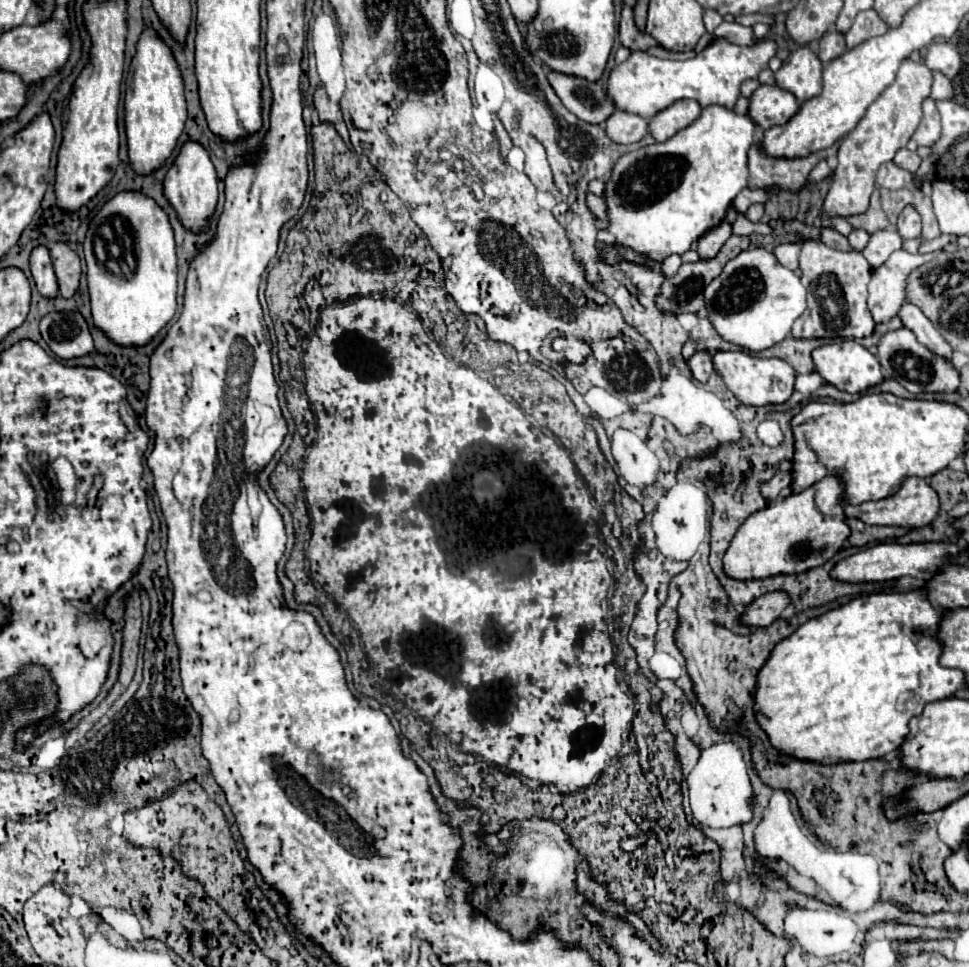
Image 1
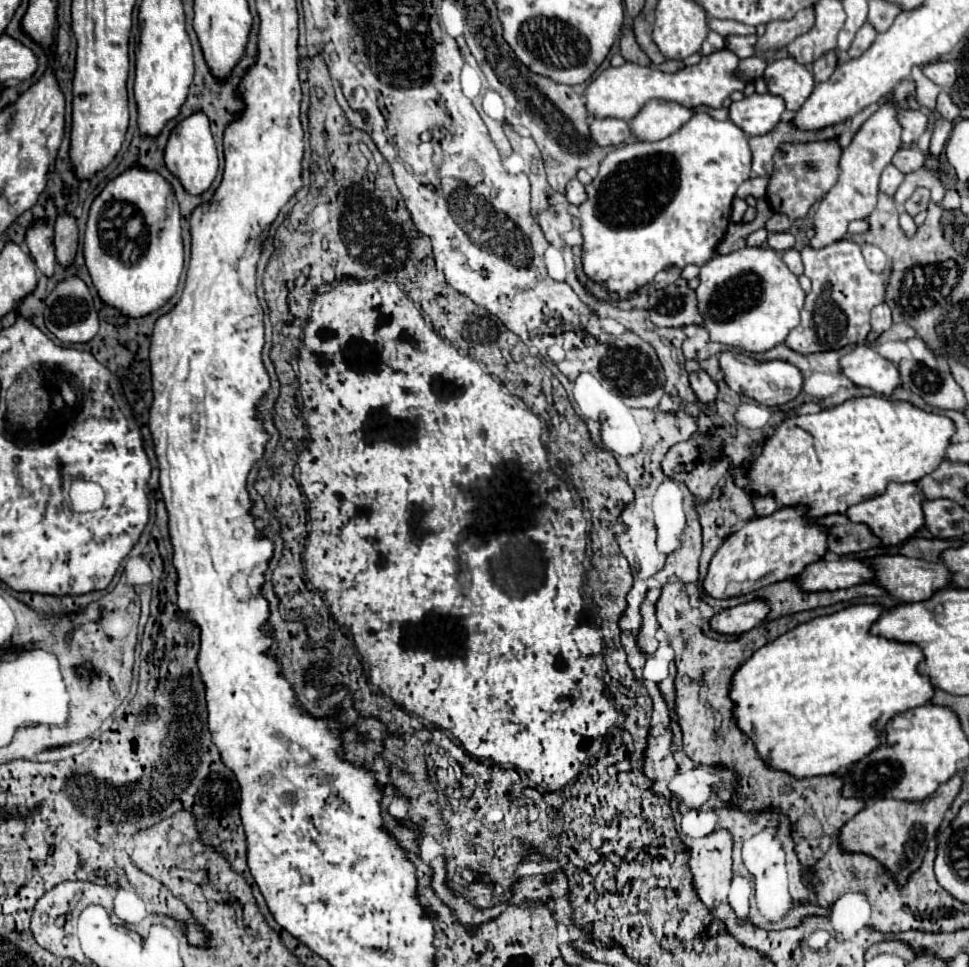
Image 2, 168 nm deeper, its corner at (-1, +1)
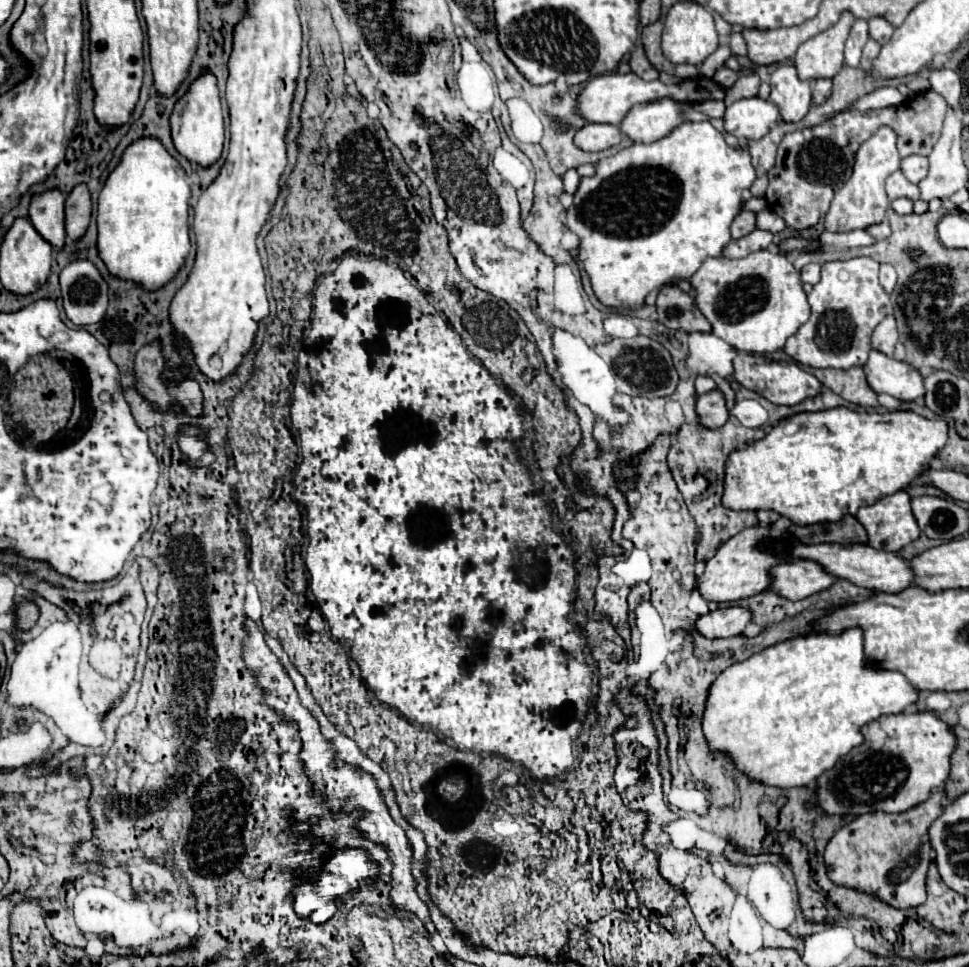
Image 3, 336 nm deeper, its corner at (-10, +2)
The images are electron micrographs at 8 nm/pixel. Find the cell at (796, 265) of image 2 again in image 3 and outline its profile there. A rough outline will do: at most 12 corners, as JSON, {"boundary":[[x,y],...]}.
{"boundary":[[820,264],[804,266],[802,282],[820,282]]}

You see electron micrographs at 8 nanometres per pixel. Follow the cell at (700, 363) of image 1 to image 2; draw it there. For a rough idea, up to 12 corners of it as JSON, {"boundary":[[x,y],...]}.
{"boundary":[[707,371],[689,373],[691,387],[701,403],[717,395],[715,381]]}

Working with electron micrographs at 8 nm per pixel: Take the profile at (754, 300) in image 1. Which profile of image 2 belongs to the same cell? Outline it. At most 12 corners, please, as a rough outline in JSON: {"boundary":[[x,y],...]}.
{"boundary":[[777,251],[703,263],[711,341],[761,353],[799,325],[805,291]]}

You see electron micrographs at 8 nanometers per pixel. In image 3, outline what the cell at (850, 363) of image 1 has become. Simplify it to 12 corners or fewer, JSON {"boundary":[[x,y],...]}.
{"boundary":[[870,352],[864,370],[874,392],[914,402],[926,392],[912,364]]}

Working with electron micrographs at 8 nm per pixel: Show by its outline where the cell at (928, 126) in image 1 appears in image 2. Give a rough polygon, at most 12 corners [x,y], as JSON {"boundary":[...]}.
{"boundary":[[899,111],[903,143],[915,143],[927,131],[927,115]]}

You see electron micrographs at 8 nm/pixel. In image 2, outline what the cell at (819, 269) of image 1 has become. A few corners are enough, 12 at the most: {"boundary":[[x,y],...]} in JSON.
{"boundary":[[805,245],[813,289],[793,351],[813,353],[865,341],[881,277],[859,245]]}

